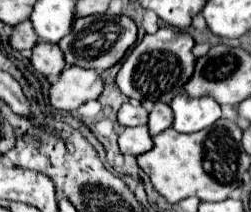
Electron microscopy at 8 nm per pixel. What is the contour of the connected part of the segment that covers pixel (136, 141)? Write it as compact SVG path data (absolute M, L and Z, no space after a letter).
M131 127L119 135L119 149L123 155L141 155L153 147L147 127Z

